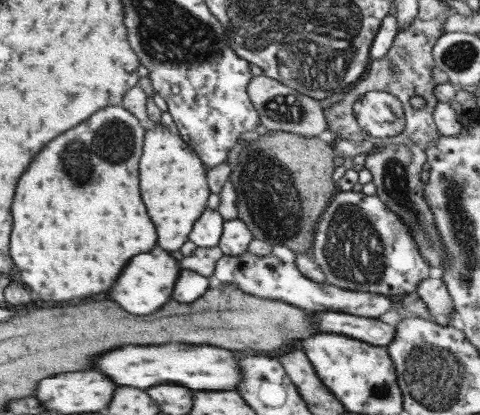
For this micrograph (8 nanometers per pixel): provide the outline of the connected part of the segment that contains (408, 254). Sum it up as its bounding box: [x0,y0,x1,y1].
[312,191,433,297]

